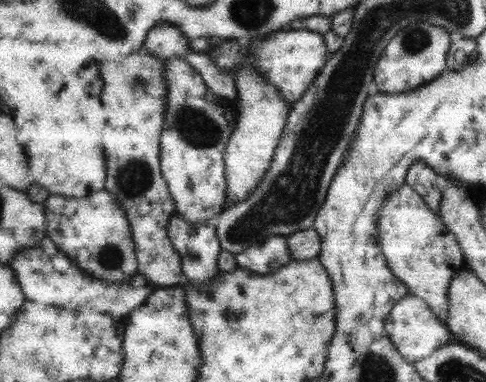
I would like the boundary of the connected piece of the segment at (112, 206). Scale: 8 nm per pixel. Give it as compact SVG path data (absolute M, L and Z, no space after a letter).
M106 189L82 199L50 194L44 201L47 236L74 266L102 282L129 282L137 271L133 231L116 197Z

